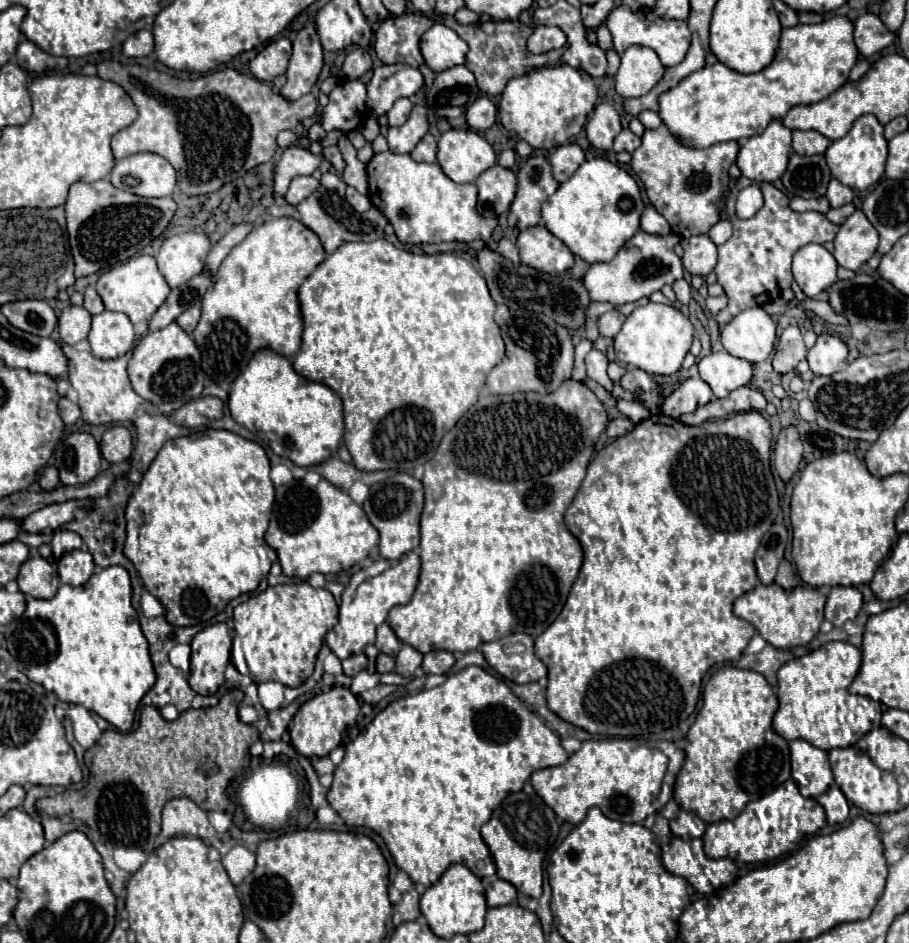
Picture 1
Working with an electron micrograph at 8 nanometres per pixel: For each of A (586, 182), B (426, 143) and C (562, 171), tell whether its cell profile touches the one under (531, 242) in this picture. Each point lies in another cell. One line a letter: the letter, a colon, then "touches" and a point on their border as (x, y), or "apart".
A: touches (558, 238)
B: apart
C: apart

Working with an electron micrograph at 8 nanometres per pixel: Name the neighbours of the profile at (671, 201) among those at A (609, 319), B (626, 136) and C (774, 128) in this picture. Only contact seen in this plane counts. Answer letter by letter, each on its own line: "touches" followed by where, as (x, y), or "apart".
A: apart
B: touches (638, 147)
C: touches (738, 152)

